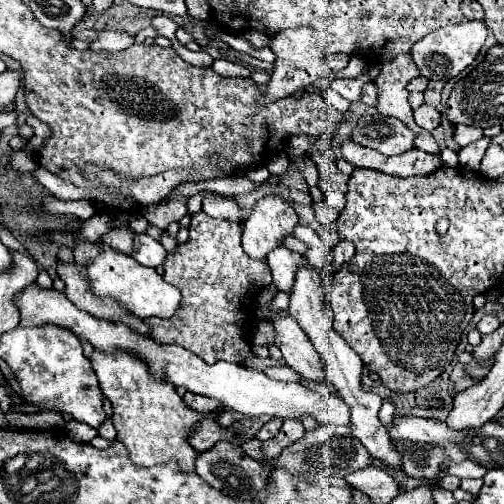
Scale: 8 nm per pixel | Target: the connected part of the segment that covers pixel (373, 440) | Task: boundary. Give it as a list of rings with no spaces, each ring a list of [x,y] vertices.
[[[309,262],[305,266],[301,266],[299,272],[297,272],[293,294],[291,294],[291,302],[289,302],[289,312],[293,312],[293,318],[297,320],[297,324],[305,330],[305,334],[313,342],[313,346],[315,346],[315,350],[317,350],[317,354],[319,354],[319,358],[321,358],[321,362],[323,362],[323,366],[327,370],[329,380],[339,390],[339,394],[345,400],[345,404],[351,408],[351,434],[363,442],[363,446],[367,448],[367,452],[371,456],[383,460],[389,466],[401,468],[401,454],[389,442],[389,434],[387,434],[385,426],[379,420],[381,396],[379,394],[371,394],[371,392],[363,392],[363,388],[361,388],[363,362],[347,346],[347,342],[333,330],[333,322],[331,322],[333,316],[327,314],[327,310],[323,306],[323,280],[321,280],[321,274]]]

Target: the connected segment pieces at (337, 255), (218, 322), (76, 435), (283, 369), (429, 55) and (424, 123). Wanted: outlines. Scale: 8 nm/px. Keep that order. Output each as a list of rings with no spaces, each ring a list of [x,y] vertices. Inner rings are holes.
[[[341,240],[335,248],[333,248],[333,272],[337,272],[347,260],[351,260],[355,254],[355,246],[347,240]]]
[[[205,212],[193,214],[191,224],[189,224],[189,240],[185,244],[179,244],[175,252],[167,254],[163,268],[165,268],[163,278],[181,290],[183,308],[169,320],[161,320],[161,318],[145,320],[145,324],[151,330],[151,338],[157,344],[183,346],[185,350],[197,354],[208,364],[213,364],[217,360],[227,360],[227,362],[237,362],[237,364],[245,362],[245,358],[253,354],[249,332],[253,330],[253,324],[257,322],[255,300],[251,300],[251,296],[253,292],[271,284],[271,272],[265,260],[253,260],[243,252],[241,224],[237,220],[233,222],[233,220],[211,218]]]
[[[69,420],[65,424],[65,430],[67,430],[69,438],[75,442],[91,442],[97,436],[97,430],[93,430],[89,424],[83,424],[77,420]]]
[[[274,366],[268,367],[263,371],[271,379],[283,381],[283,382],[294,382],[299,381],[300,376],[289,366]],[[272,368],[274,368],[272,370]]]
[[[463,22],[457,26],[445,26],[421,38],[411,48],[411,58],[427,80],[439,80],[439,78],[447,80],[447,78],[457,76],[461,70],[465,70],[475,60],[485,38],[487,38],[487,28],[483,22]]]
[[[427,104],[419,106],[417,110],[413,110],[413,116],[415,116],[415,122],[417,122],[421,128],[429,130],[429,132],[431,132],[435,126],[439,126],[439,122],[441,122],[441,114],[439,114],[433,106],[427,106]]]

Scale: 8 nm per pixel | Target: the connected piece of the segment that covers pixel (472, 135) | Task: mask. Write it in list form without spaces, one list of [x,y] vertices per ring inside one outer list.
[[[463,124],[453,126],[453,140],[459,146],[467,146],[467,144],[479,140],[479,138],[483,138],[483,130],[477,128],[477,126],[463,126]]]

